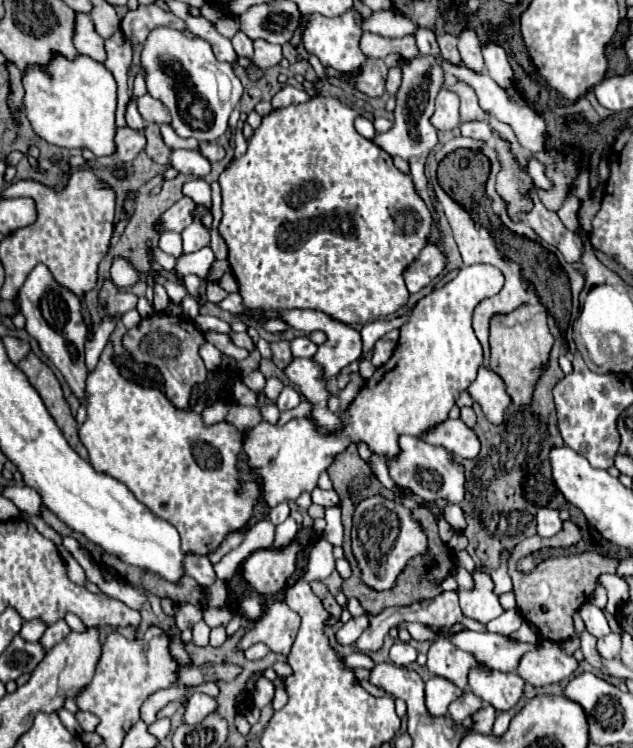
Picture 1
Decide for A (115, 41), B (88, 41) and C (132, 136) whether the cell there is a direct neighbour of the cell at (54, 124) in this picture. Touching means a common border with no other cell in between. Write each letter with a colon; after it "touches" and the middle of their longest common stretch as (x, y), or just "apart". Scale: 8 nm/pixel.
A: touches (116, 92)
B: touches (91, 58)
C: touches (115, 145)

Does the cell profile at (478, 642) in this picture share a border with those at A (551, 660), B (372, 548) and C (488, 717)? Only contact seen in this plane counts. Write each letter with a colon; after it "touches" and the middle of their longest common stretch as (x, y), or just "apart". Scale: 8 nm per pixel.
A: touches (523, 656)
B: apart
C: apart

